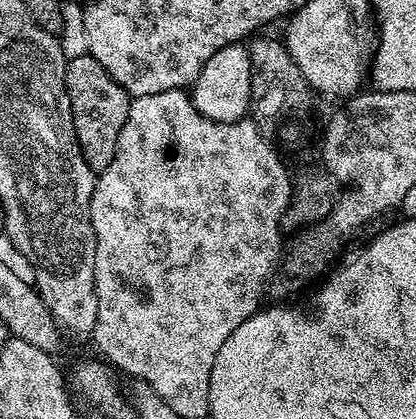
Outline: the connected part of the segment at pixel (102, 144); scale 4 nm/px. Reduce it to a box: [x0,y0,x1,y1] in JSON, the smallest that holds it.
[65,55,131,175]

